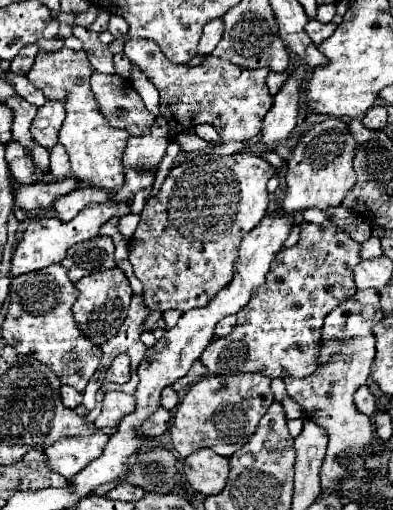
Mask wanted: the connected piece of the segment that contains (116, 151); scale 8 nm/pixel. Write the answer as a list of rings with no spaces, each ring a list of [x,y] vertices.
[[[60,48],[56,52],[40,50],[34,66],[28,72],[28,80],[38,86],[48,100],[66,102],[66,120],[60,128],[60,144],[66,148],[72,164],[72,174],[90,186],[118,190],[124,184],[124,166],[122,150],[126,148],[128,134],[120,128],[112,128],[110,122],[102,116],[100,106],[90,90],[90,76],[94,68],[86,58],[86,52]]]

